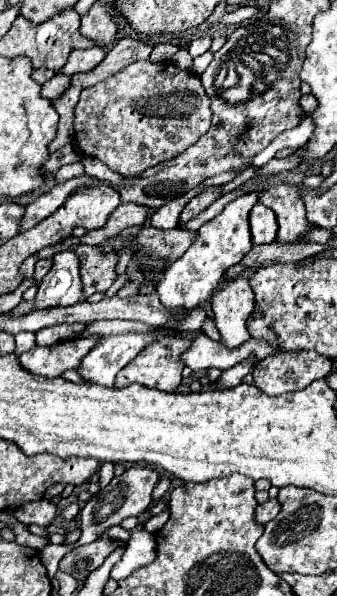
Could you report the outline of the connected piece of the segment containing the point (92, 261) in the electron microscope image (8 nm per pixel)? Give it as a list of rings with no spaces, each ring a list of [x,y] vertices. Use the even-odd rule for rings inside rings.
[[[85,243],[75,245],[73,253],[81,261],[81,281],[83,281],[85,295],[93,295],[97,291],[105,293],[117,279],[115,253],[111,251],[111,253],[103,255],[103,253],[99,253],[97,247],[91,247]]]

